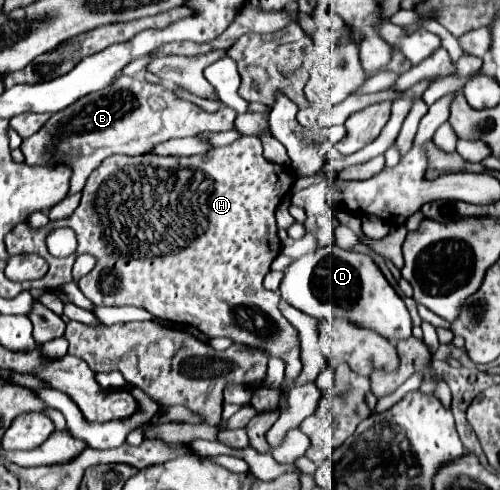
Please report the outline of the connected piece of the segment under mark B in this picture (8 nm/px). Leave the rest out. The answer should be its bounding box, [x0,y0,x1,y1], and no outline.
[20,76,236,194]

